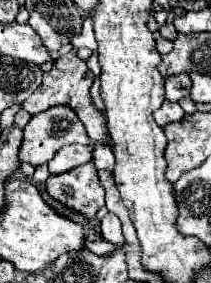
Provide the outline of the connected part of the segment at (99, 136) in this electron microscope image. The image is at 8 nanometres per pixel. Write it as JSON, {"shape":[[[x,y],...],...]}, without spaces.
{"shape":[[[72,48],[68,54],[54,60],[54,68],[44,74],[42,86],[32,96],[28,96],[26,102],[22,102],[22,108],[30,114],[38,114],[38,112],[44,112],[46,108],[56,106],[56,104],[66,104],[78,114],[82,124],[88,128],[88,136],[90,136],[92,144],[108,144],[108,132],[104,126],[104,116],[100,114],[100,110],[96,110],[96,106],[90,98],[92,82],[94,82],[94,74],[88,70],[86,62],[76,56],[76,48]]]}

